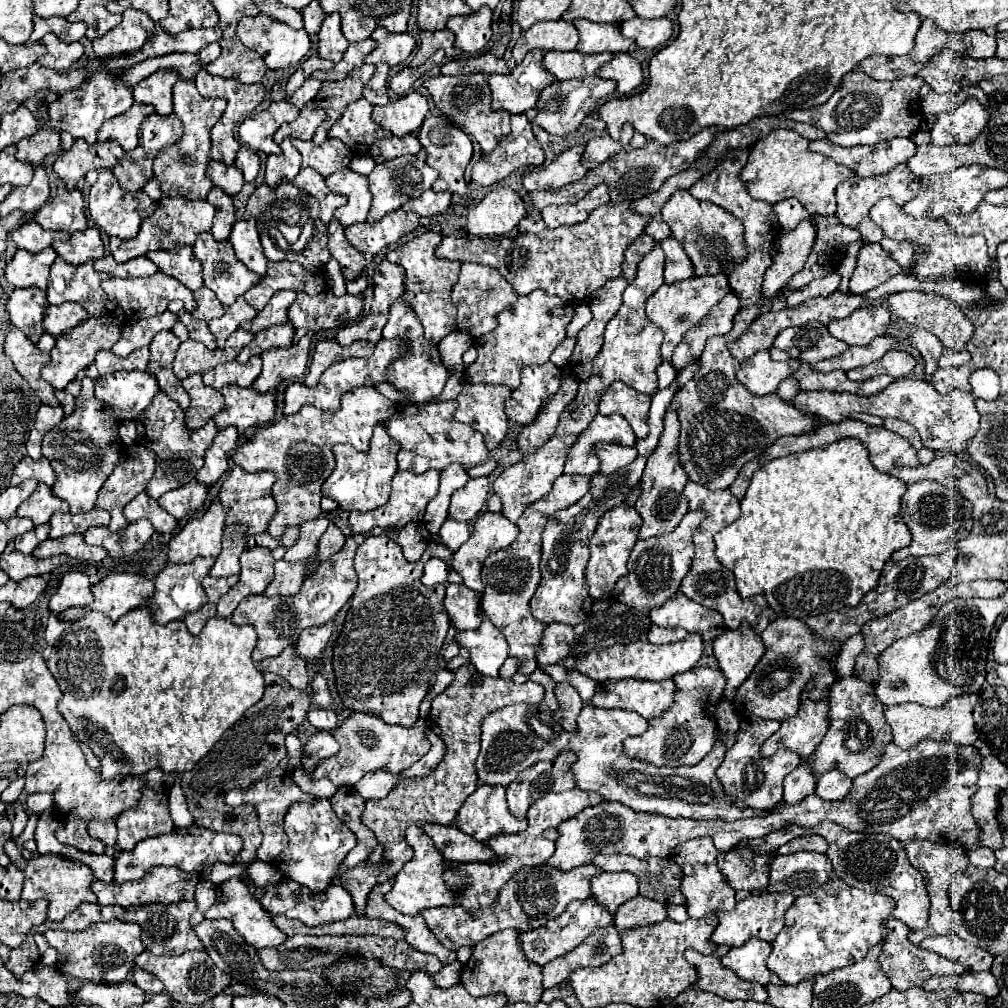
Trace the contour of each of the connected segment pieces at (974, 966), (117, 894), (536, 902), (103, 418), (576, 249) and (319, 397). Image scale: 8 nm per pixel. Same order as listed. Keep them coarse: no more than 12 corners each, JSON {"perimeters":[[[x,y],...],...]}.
{"perimeters":[[[955,934],[929,936],[933,950],[966,971],[990,971],[993,956]],[[155,868],[131,884],[95,882],[99,904],[193,900],[197,874]],[[523,866],[491,906],[421,916],[457,952],[513,928],[529,932],[591,896],[601,870]],[[83,378],[41,444],[53,496],[89,512],[121,452],[119,422]],[[609,202],[515,238],[435,254],[499,270],[521,296],[579,302],[621,274],[651,216]],[[377,342],[369,358],[331,364],[315,388],[285,390],[283,414],[305,404],[335,410],[343,392],[385,382],[387,368],[409,348]]]}

